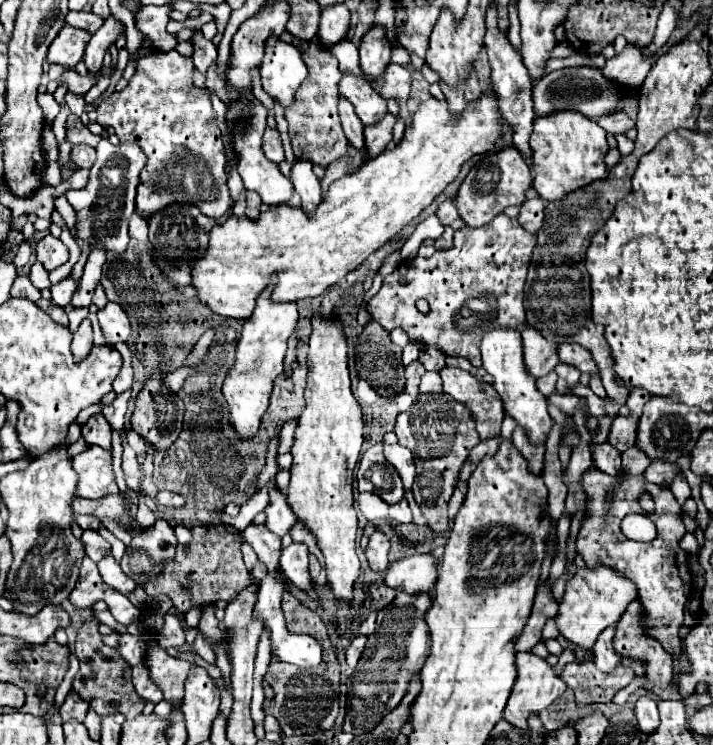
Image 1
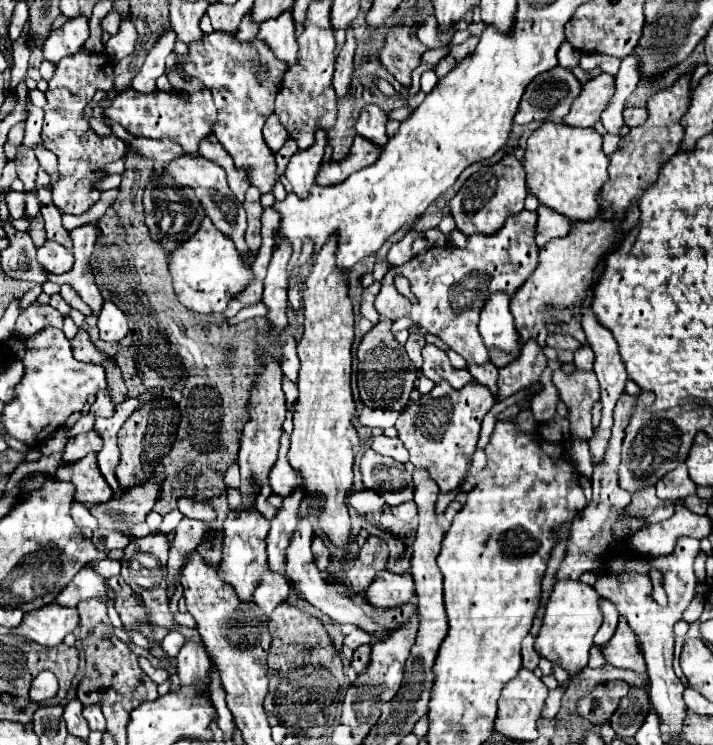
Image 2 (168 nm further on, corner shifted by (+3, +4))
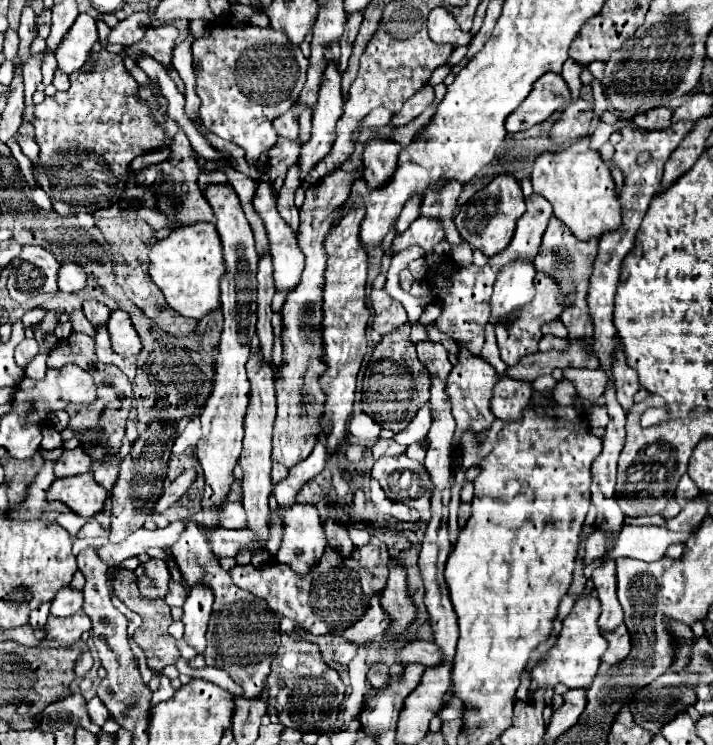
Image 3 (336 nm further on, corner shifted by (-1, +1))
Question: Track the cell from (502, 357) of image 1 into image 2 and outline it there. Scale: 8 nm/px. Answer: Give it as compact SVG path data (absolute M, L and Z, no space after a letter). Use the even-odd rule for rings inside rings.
M493 293L481 309L479 333L481 333L487 349L497 347L505 353L519 351L519 335L517 335L517 329L513 325L509 301L511 301L509 295Z

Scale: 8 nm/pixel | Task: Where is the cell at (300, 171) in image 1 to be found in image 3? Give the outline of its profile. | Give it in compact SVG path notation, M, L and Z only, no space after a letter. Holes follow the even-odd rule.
M331 60L327 64L321 90L319 90L319 102L313 110L313 134L307 144L301 148L299 156L299 174L301 182L315 164L325 158L335 142L335 126L337 120L343 114L343 100L341 100L341 74L337 72L337 64Z

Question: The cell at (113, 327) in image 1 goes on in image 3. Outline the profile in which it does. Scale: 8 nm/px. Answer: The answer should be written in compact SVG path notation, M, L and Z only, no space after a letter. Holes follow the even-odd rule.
M113 310L111 318L107 322L107 328L109 328L109 336L111 336L111 348L115 352L119 352L127 358L139 354L141 342L139 342L139 336L137 336L127 312Z

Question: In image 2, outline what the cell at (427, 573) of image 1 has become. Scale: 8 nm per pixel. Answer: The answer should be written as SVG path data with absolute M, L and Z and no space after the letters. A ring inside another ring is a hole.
M389 571L379 573L365 593L365 601L379 609L393 609L407 603L415 595L411 575L395 575Z

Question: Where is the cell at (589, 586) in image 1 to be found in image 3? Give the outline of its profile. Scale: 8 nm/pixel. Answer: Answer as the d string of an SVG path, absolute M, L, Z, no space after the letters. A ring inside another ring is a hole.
M583 594L577 598L573 604L573 610L569 616L563 620L563 630L559 632L555 646L537 662L537 666L531 672L531 692L537 688L549 688L559 682L563 682L569 688L589 688L599 664L601 656L607 650L607 640L603 638L601 630L597 628L597 618L599 618L599 600L591 594Z

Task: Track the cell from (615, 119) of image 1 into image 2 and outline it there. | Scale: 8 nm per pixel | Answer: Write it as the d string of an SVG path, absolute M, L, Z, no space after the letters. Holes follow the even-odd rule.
M627 107L625 111L623 111L623 119L625 119L625 125L627 127L637 127L637 125L641 125L645 119L647 119L647 109L643 109L643 107Z

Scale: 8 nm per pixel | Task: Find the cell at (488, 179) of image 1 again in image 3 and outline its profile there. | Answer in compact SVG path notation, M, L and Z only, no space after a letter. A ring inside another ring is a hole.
M499 174L495 176L487 186L483 186L473 200L463 204L455 216L455 226L463 240L471 244L471 248L481 250L485 256L493 256L495 252L501 252L515 232L515 224L519 216L525 212L525 198L521 192L521 186L515 176Z

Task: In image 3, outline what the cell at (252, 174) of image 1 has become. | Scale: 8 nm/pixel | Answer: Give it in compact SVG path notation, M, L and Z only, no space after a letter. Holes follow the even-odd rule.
M219 20L207 26L205 34L193 42L191 54L203 124L219 138L241 146L247 162L255 164L261 154L275 146L277 132L271 122L281 114L279 108L291 108L305 84L307 60L303 52L273 28L241 26L237 20L231 20L229 26L227 20Z

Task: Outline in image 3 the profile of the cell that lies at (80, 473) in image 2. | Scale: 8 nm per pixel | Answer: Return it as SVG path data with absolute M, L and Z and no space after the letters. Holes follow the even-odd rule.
M91 472L59 478L51 484L47 492L47 500L61 500L81 516L95 516L97 512L101 512L107 498L109 492L103 486L95 484Z

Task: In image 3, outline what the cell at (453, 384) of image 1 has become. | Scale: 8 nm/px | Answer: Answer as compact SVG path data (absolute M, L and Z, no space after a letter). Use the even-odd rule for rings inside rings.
M425 340L425 342L419 342L417 344L417 356L421 360L421 364L429 370L431 378L439 378L439 380L447 380L449 372L451 372L451 362L449 362L449 356L447 356L447 350L437 344L437 342L431 342L431 340Z

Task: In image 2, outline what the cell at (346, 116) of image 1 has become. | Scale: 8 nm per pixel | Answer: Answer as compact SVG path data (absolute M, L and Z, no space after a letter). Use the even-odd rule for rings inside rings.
M349 27L347 41L337 55L337 67L335 67L335 75L333 75L333 87L335 87L339 101L343 101L349 93L349 81L353 75L353 53L355 53L355 37L353 37L353 29Z

